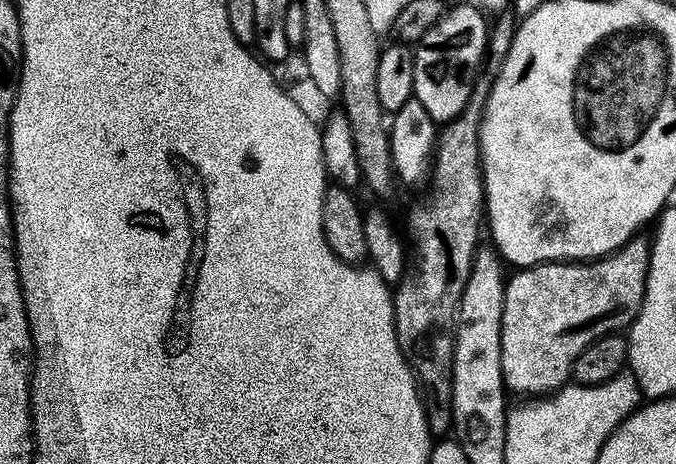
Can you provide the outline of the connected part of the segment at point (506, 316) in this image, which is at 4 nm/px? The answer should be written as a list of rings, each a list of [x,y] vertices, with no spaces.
[[[630,239],[616,252],[598,260],[533,264],[507,277],[502,310],[502,374],[509,393],[517,392],[520,398],[539,398],[563,388],[569,383],[576,356],[586,346],[631,325],[644,301],[648,259],[652,253],[649,241],[640,239]]]

